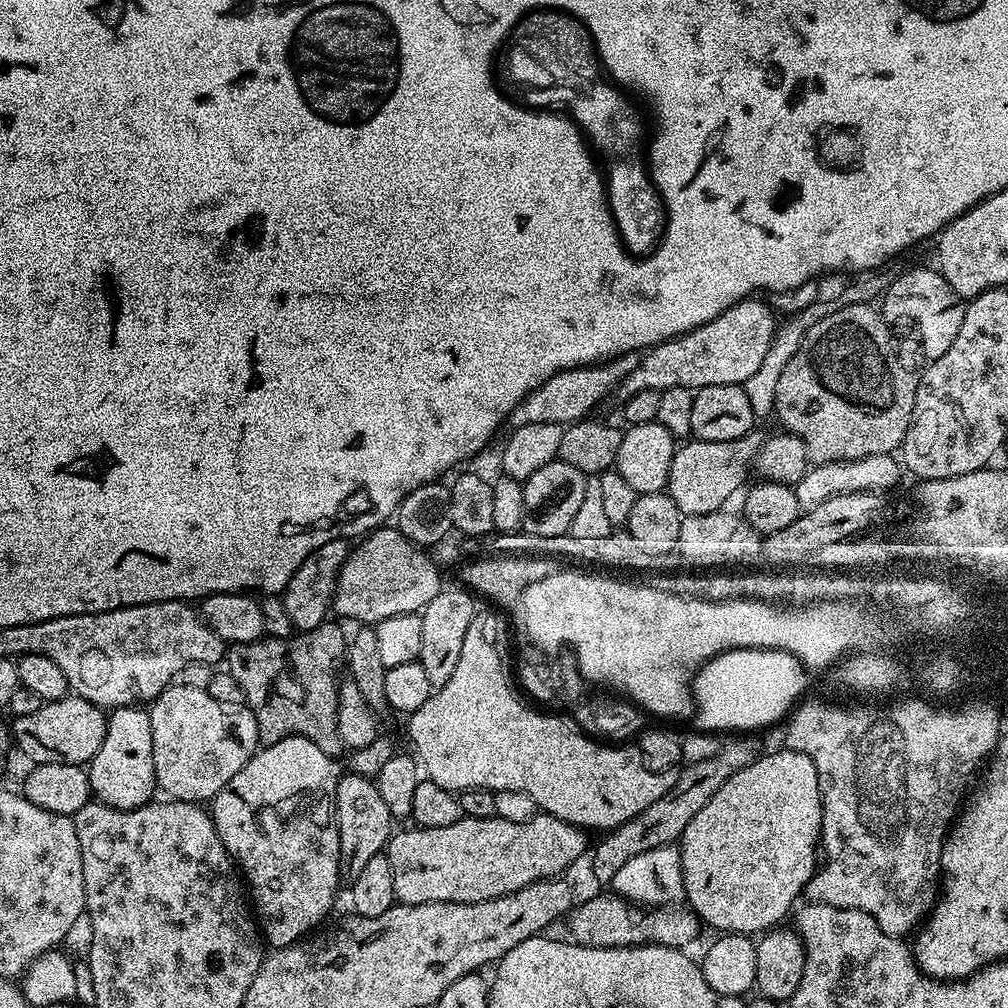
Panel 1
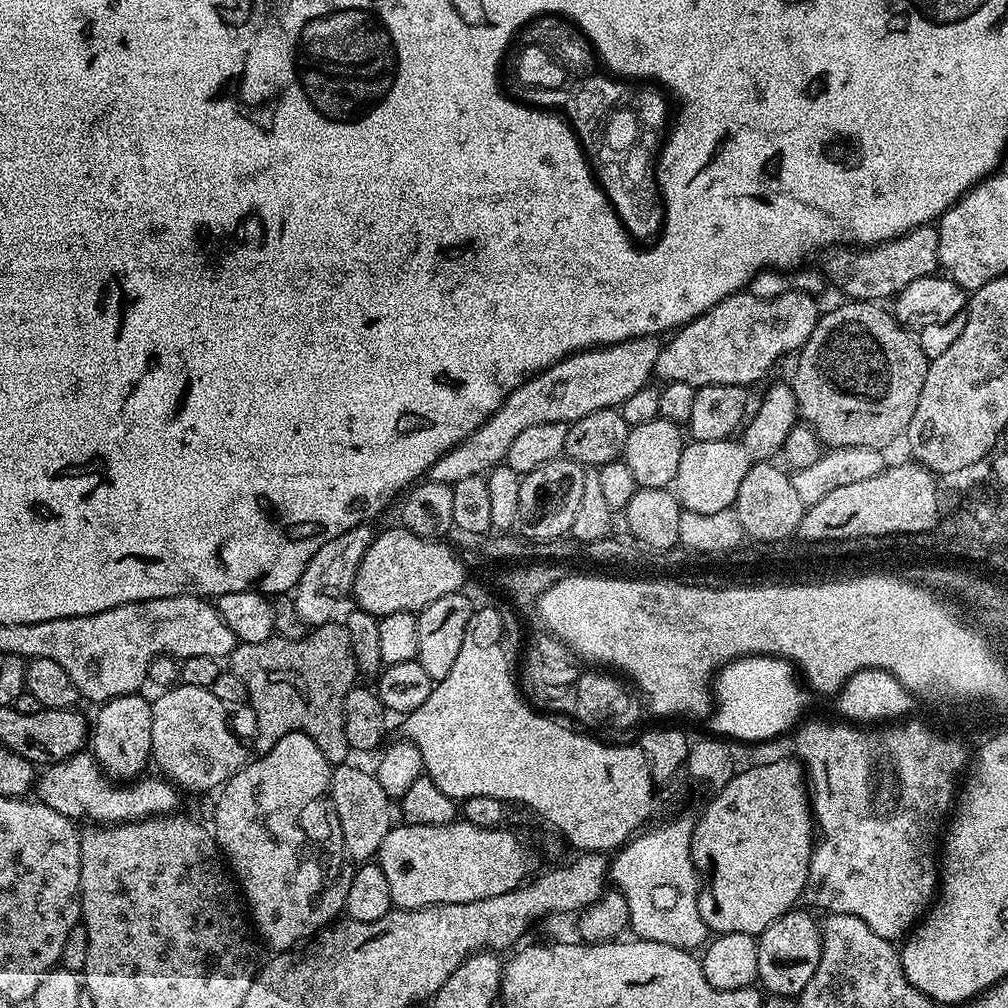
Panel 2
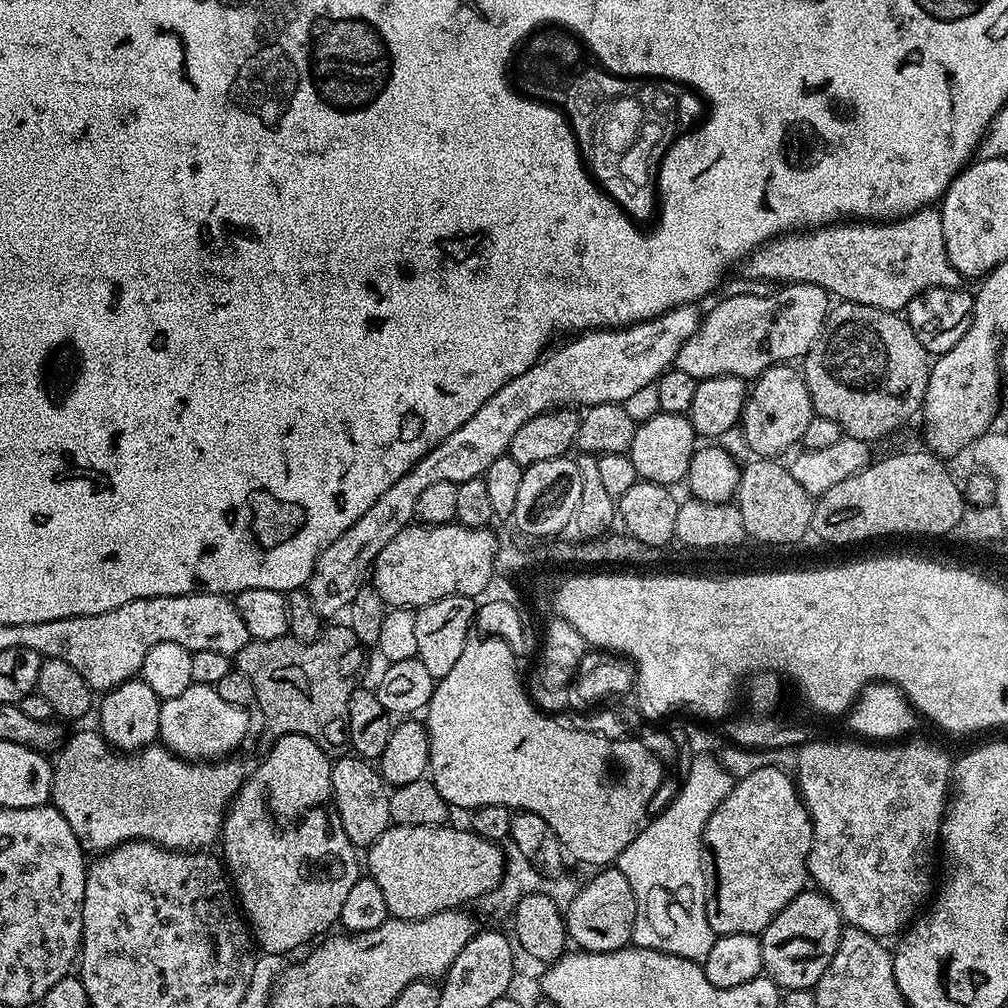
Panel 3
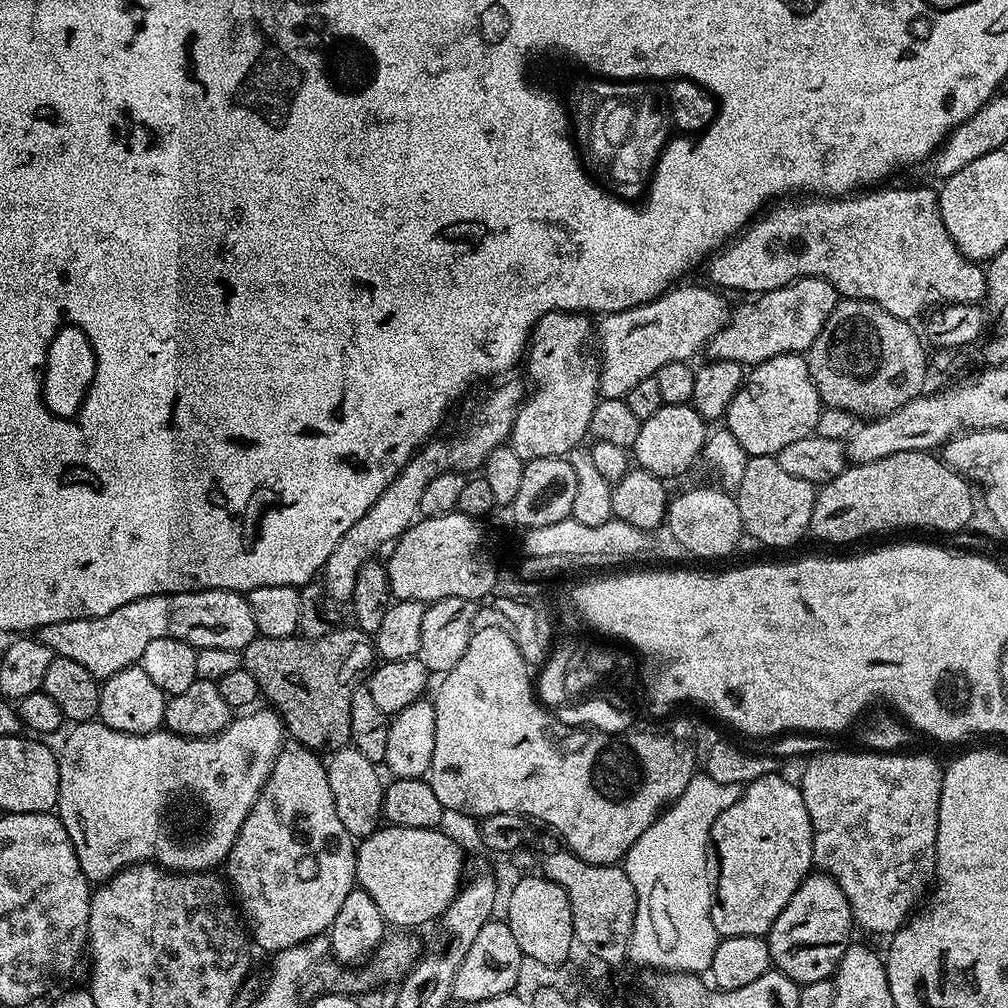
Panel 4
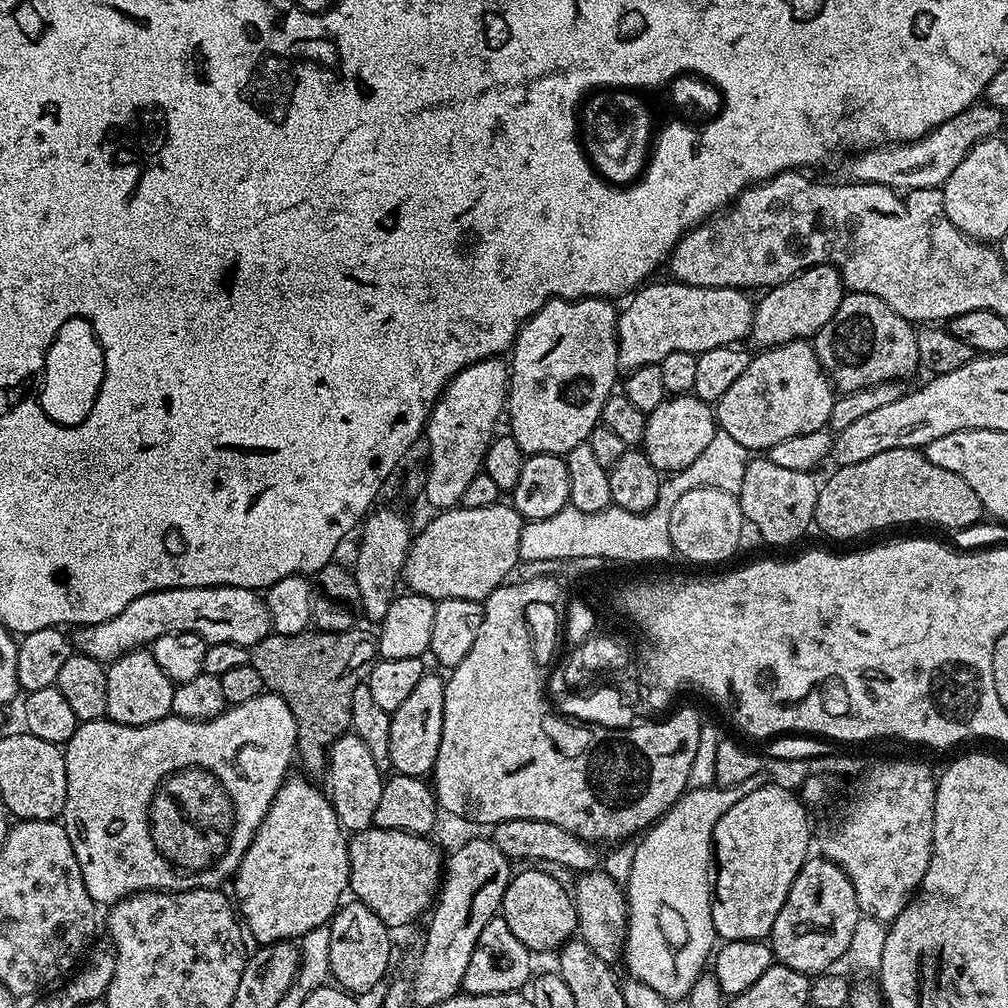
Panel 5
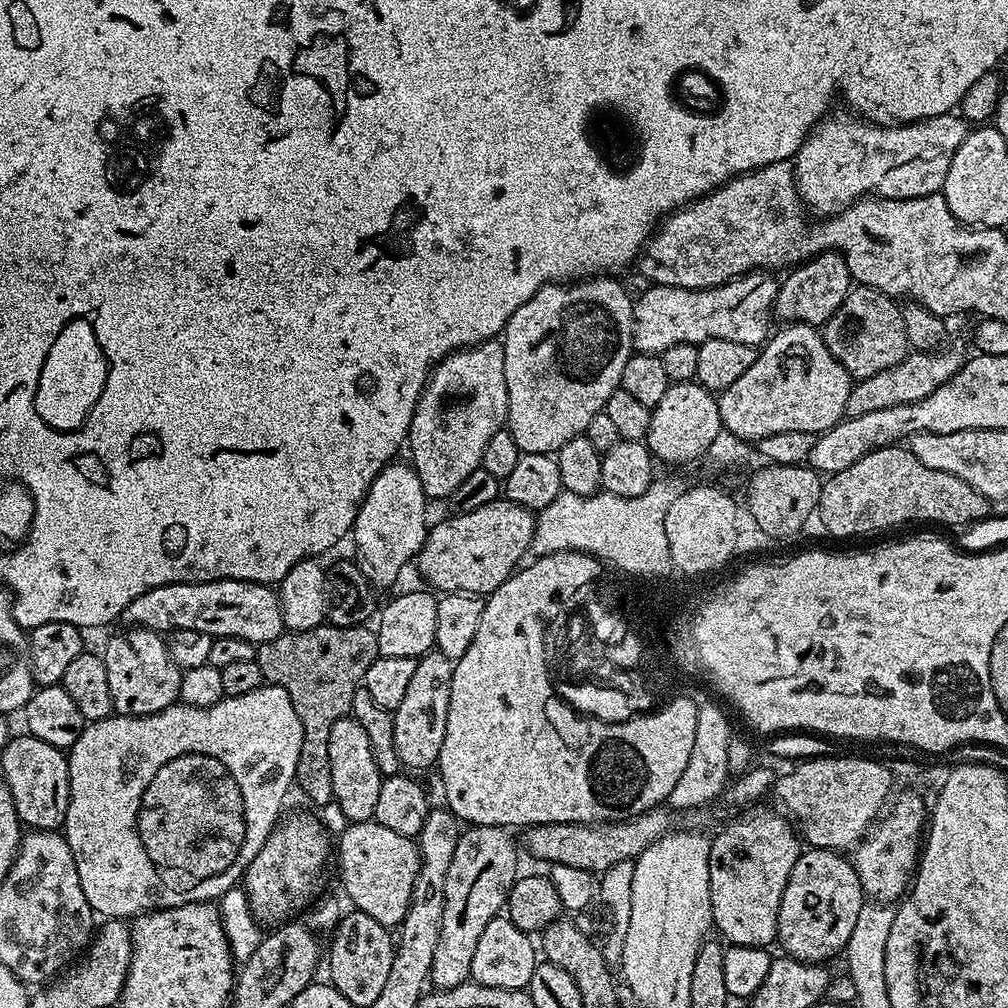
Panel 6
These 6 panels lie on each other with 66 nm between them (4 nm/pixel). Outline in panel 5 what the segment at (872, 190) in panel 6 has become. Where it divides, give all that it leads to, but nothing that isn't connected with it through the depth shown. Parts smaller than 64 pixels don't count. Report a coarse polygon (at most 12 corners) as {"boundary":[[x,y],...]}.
{"boundary":[[972,104],[920,140],[865,151],[861,184],[940,188],[1005,113]]}

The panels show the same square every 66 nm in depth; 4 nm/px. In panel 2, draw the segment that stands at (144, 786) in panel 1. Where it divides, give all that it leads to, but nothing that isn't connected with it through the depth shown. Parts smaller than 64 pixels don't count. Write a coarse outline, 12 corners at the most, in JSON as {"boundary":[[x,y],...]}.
{"boundary":[[131,692],[99,705],[90,751],[131,782],[152,760],[152,700]]}

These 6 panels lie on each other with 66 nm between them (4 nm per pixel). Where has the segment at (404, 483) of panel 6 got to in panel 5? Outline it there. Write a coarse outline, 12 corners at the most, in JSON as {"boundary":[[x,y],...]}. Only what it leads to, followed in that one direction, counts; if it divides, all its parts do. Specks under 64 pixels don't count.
{"boundary":[[379,508],[359,529],[354,567],[362,610],[386,618],[414,535]]}

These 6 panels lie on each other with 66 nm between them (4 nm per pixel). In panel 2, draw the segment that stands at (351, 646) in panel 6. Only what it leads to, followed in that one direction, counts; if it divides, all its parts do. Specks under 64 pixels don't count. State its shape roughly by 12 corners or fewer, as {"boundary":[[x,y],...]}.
{"boundary":[[343,623],[300,640],[237,643],[254,744],[314,740],[332,766],[350,749],[358,673]]}

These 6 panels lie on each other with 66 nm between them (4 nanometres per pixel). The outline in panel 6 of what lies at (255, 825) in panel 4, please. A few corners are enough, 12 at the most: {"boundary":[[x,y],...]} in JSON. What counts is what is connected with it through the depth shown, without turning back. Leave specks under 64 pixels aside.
{"boundary":[[317,819],[273,829],[244,872],[255,917],[282,922],[330,852]]}

